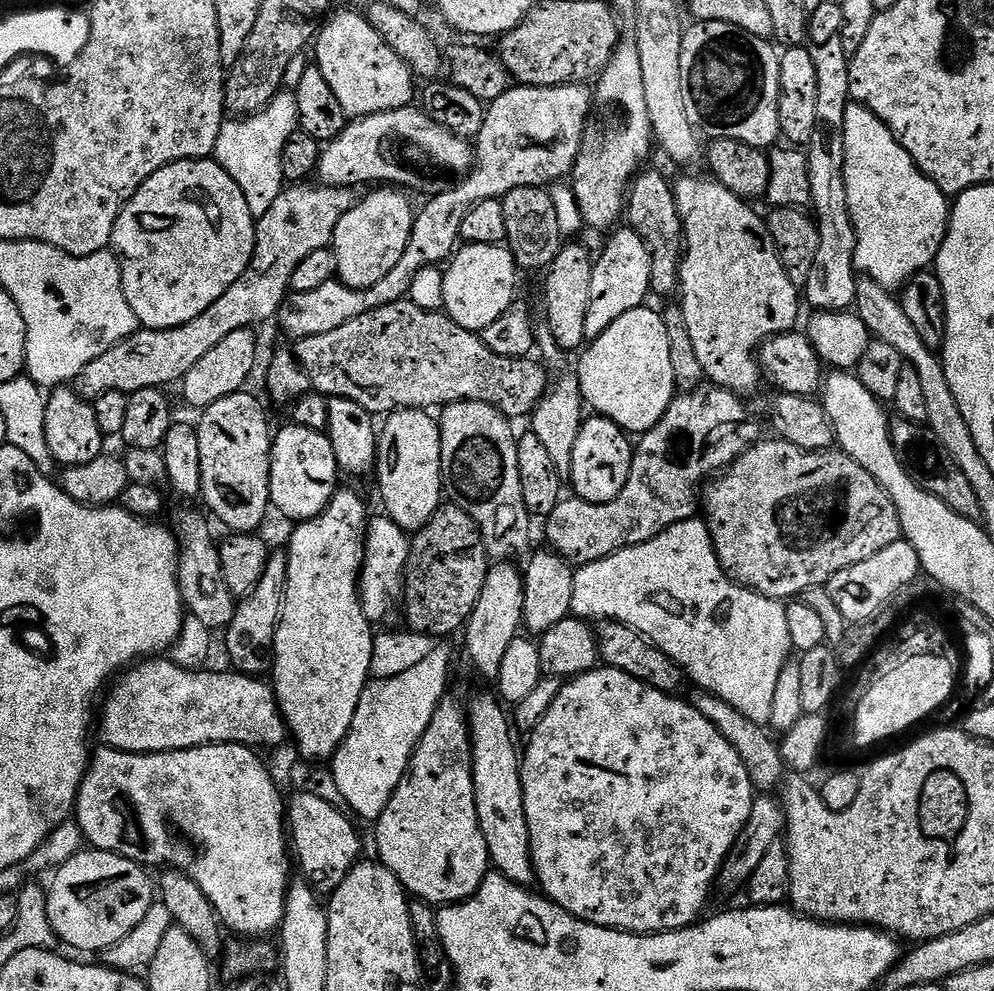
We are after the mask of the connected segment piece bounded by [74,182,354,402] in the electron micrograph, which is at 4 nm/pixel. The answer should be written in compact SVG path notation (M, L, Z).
M316 182L285 187L284 192L274 198L274 206L257 219L256 245L250 266L246 266L242 278L238 278L210 310L202 310L194 322L177 328L138 330L85 366L75 378L75 391L91 402L107 392L131 394L147 388L163 389L164 384L172 384L175 380L176 383L183 381L184 375L205 354L210 354L222 338L234 334L234 330L252 328L275 317L291 289L298 262L302 262L306 254L331 245L340 217L352 209L353 203L353 193L347 188L325 188Z

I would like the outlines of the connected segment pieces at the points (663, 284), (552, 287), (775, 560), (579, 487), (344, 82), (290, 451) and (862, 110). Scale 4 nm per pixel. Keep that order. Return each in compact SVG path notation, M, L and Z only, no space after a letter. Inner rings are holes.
M641 171L632 182L626 201L626 224L646 242L652 255L652 292L668 296L677 291L684 246L684 227L678 214L673 185L660 172Z
M568 242L546 270L544 280L544 312L548 315L546 327L561 352L571 354L575 348L586 344L586 310L590 306L590 278L594 263L593 253L588 253L580 242Z
M764 438L753 444L730 465L727 471L717 475L703 489L702 516L708 525L708 533L714 542L714 550L718 554L718 562L722 566L725 576L729 576L736 584L741 584L744 588L749 588L750 591L762 594L766 598L788 602L793 598L800 598L812 587L827 585L828 580L834 578L834 574L838 574L838 570L858 566L858 562L866 562L866 558L874 558L874 554L878 554L878 550L886 550L886 546L901 539L898 510L894 506L890 494L886 494L886 490L882 490L882 486L878 486L874 474L866 474L866 470L862 470L862 466L858 466L858 462L854 462L854 458L850 458L839 450L807 452L785 440L771 439Z
M589 415L580 427L578 442L574 442L571 491L586 502L595 504L618 498L618 494L622 494L622 486L626 486L626 478L630 478L633 451L634 444L629 433L605 416Z
M356 12L329 15L314 41L315 48L315 67L322 70L322 78L326 78L330 90L334 90L334 98L338 98L345 116L359 118L382 114L386 110L407 108L413 103L417 81L412 69L386 46L367 15L360 13L359 16Z
M289 423L275 433L272 442L272 465L270 466L271 507L276 508L291 522L313 520L322 514L338 490L338 469L334 458L334 446L324 432L306 430Z
M855 102L849 103L844 123L844 177L846 178L846 202L856 235L856 267L867 279L889 290L903 289L919 272L931 269L936 256L942 250L942 242L948 233L950 200L906 154L894 134L868 108Z

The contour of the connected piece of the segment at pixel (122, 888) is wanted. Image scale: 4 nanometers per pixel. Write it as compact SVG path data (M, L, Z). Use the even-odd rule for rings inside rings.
M81 850L55 869L56 877L52 880L52 888L47 889L48 918L57 941L61 945L69 944L80 952L99 954L113 948L142 918L146 918L146 910L154 903L154 880L147 876L145 869L136 861L119 856L116 852L99 850Z

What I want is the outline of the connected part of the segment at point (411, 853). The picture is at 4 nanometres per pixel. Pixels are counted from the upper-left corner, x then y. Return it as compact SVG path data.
M445 698L438 706L438 710L434 710L434 718L430 718L430 726L426 726L426 734L422 734L422 738L412 755L412 760L408 763L408 769L402 778L402 782L398 782L386 810L379 820L375 821L374 828L376 828L376 848L380 851L380 856L378 855L379 863L385 864L400 880L400 885L404 888L405 893L411 894L415 899L424 900L427 904L433 906L447 906L458 904L461 900L469 900L480 888L480 883L484 881L485 876L490 871L490 861L486 838L482 838L482 830L478 826L478 810L474 806L472 740L468 736L468 713L463 703L460 705L458 701L452 700L452 698Z

